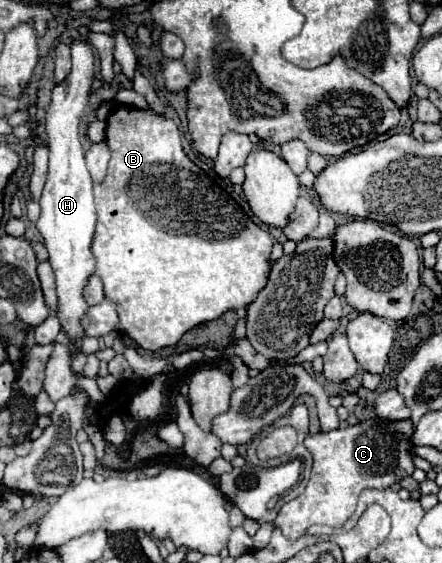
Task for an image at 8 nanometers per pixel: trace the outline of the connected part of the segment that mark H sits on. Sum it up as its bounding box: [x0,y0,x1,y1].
[37,41,95,355]

